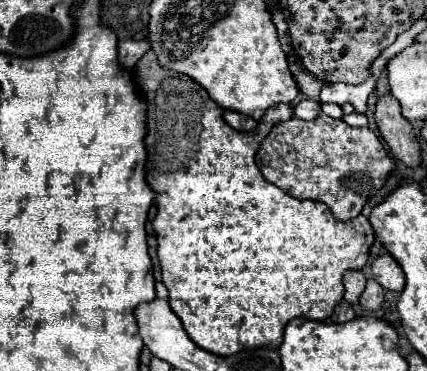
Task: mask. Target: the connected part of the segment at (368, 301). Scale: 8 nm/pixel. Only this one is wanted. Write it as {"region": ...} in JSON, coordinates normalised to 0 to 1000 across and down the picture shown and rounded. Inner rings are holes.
{"region":[[[864,752],[855,784],[850,784],[845,806],[841,806],[841,822],[845,822],[855,838],[883,838],[883,833],[892,833],[892,822],[897,822],[897,801],[902,801],[902,779],[897,779],[883,757]]]}

